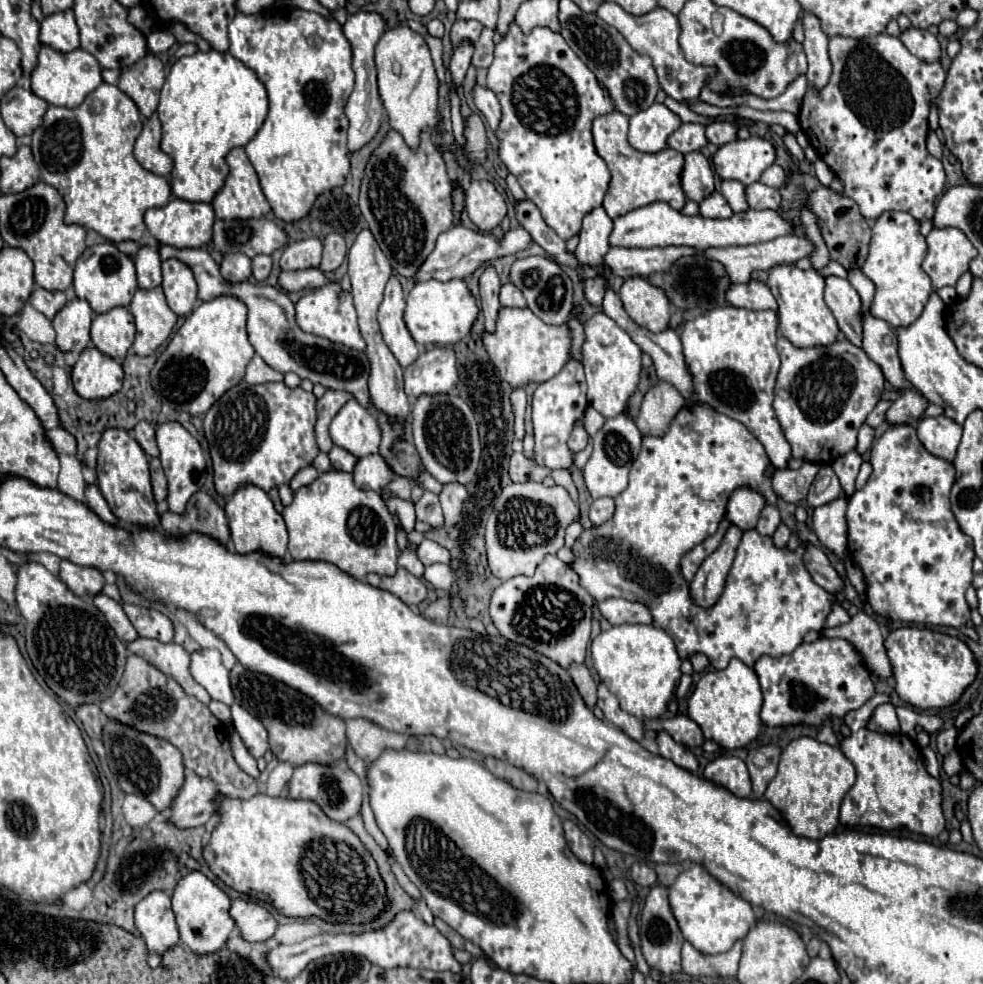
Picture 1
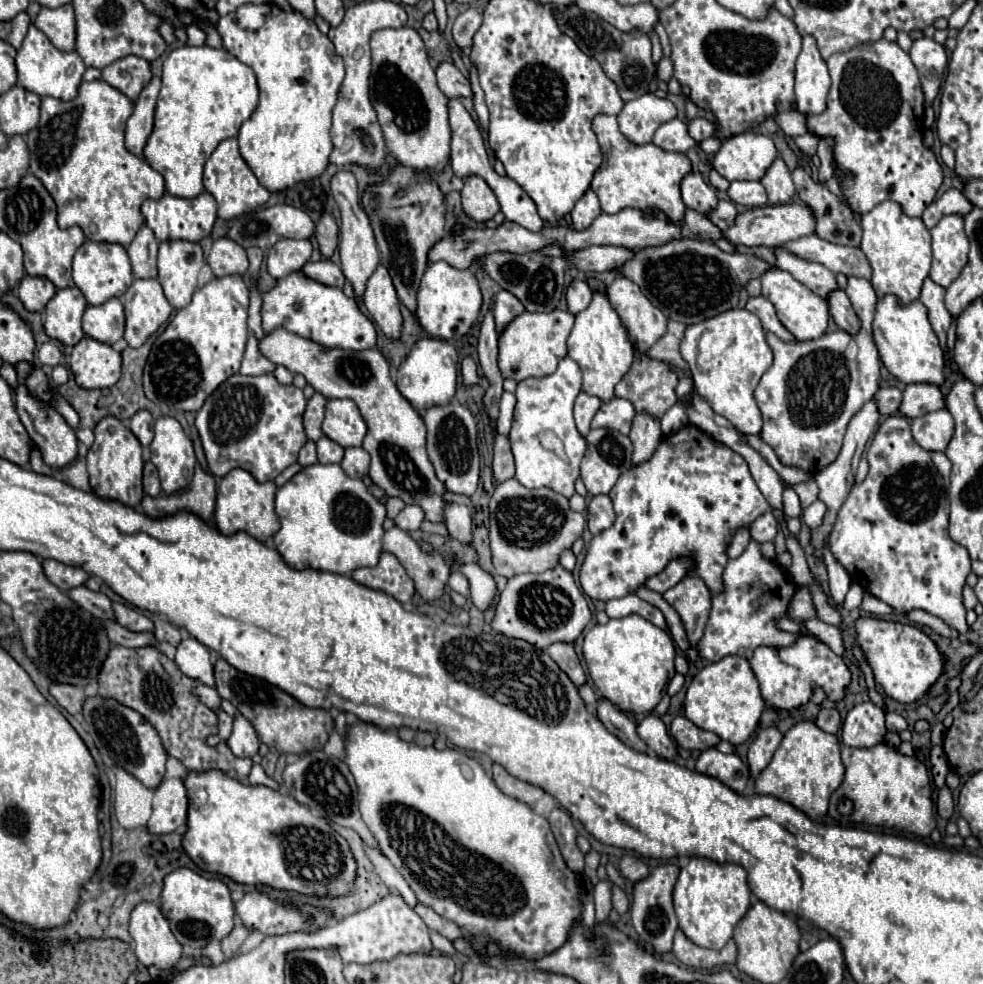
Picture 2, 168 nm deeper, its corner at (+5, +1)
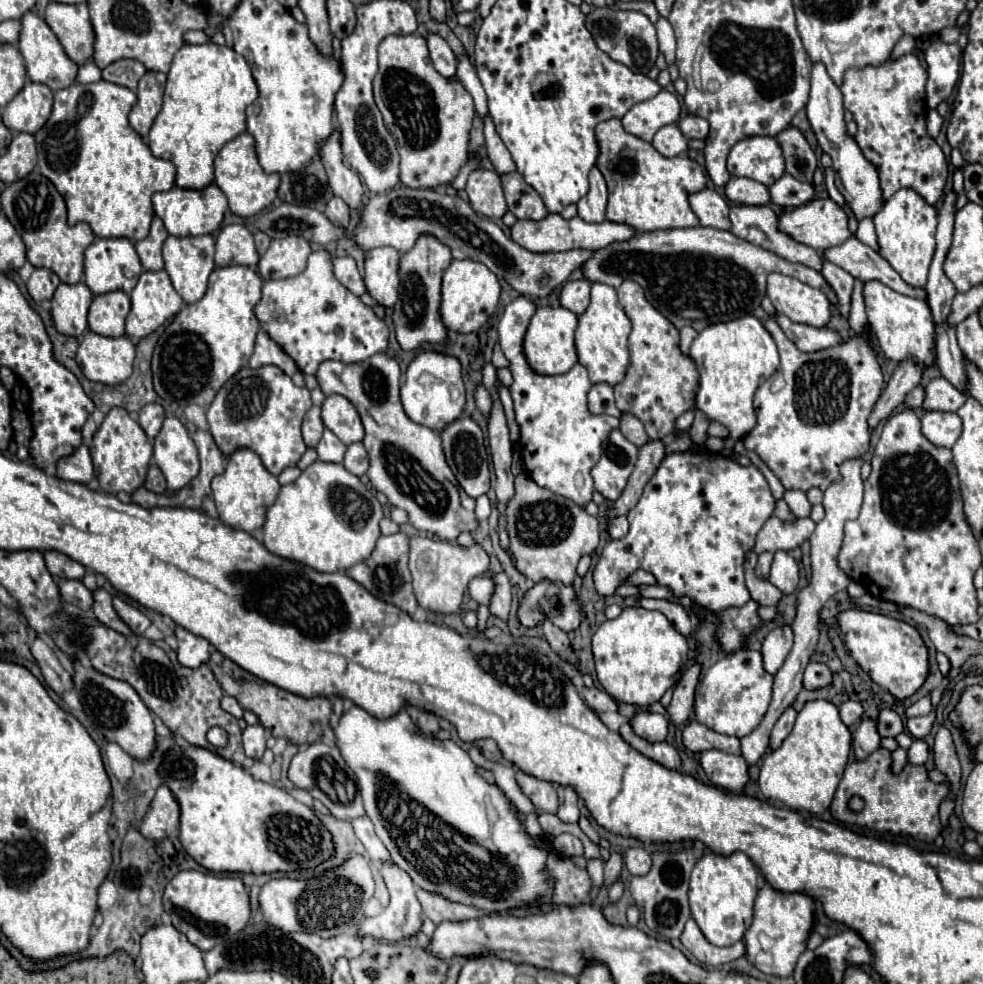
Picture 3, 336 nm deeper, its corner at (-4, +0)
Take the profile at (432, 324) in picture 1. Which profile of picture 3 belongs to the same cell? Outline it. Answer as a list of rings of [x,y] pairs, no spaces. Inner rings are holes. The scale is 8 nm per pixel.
[[[453,260],[449,268],[443,274],[441,284],[441,320],[449,330],[469,334],[479,330],[487,318],[493,314],[497,302],[499,302],[499,282],[497,276],[485,268],[485,264],[477,264],[473,260]]]

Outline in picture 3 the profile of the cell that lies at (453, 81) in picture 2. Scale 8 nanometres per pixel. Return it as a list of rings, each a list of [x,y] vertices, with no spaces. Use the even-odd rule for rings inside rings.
[[[431,34],[427,44],[429,44],[429,56],[431,56],[437,72],[445,78],[455,78],[457,76],[457,58],[455,58],[453,50],[449,48],[449,44],[437,34]]]

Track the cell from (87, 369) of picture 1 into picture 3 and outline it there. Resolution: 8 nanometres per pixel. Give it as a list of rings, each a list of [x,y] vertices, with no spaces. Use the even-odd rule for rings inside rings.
[[[87,332],[79,342],[77,364],[91,382],[119,384],[133,372],[135,346],[127,336],[107,338],[95,332]]]

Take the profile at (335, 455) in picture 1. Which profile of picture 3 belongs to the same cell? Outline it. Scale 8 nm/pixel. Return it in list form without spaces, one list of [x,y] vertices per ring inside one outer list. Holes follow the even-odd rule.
[[[325,430],[321,442],[317,444],[317,454],[323,462],[341,462],[345,456],[345,448],[347,446],[331,430]]]

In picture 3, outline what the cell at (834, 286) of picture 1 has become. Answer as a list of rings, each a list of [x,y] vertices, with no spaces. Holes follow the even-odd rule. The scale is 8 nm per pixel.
[[[735,204],[735,206],[731,206],[729,218],[731,218],[731,232],[733,232],[735,236],[741,236],[743,240],[749,240],[751,244],[757,244],[757,246],[761,246],[761,248],[765,248],[765,250],[769,250],[769,252],[773,252],[773,254],[777,254],[777,256],[781,256],[781,258],[785,258],[785,260],[789,260],[789,262],[805,264],[807,268],[813,268],[813,270],[821,272],[823,260],[821,260],[819,252],[817,252],[815,248],[809,248],[809,246],[805,246],[805,244],[799,244],[799,242],[791,240],[789,236],[781,234],[781,232],[777,230],[777,214],[775,214],[769,206],[745,206],[745,204]]]

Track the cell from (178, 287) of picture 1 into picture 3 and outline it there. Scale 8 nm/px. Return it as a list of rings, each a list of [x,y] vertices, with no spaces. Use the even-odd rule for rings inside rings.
[[[169,236],[163,245],[163,260],[165,260],[165,272],[169,274],[177,294],[187,302],[193,304],[201,300],[201,296],[207,290],[207,278],[213,272],[213,248],[215,240],[211,236],[187,236],[187,238],[175,238]]]

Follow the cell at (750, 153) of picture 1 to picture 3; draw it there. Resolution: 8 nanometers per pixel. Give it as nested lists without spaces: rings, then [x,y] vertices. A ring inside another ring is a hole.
[[[751,136],[737,142],[727,158],[731,176],[745,176],[771,186],[785,174],[785,160],[781,146],[771,136]]]

